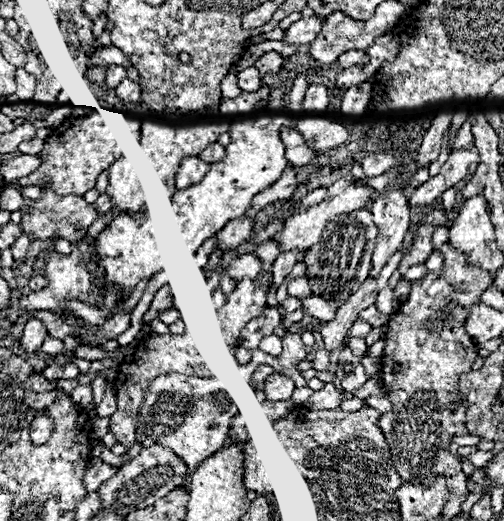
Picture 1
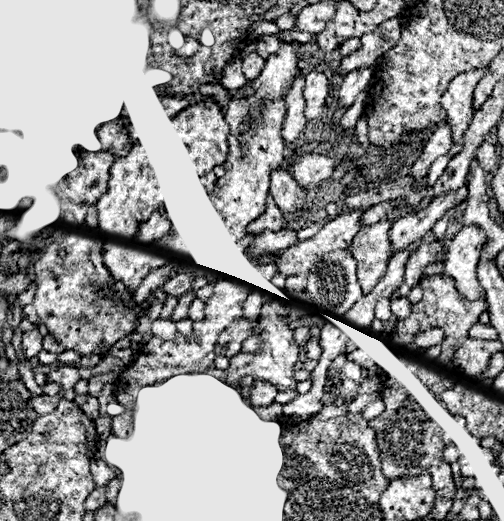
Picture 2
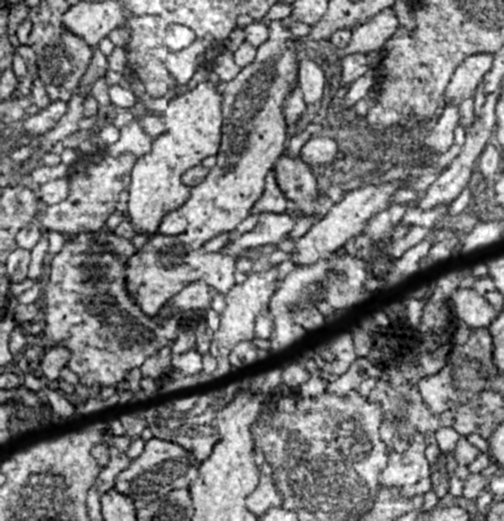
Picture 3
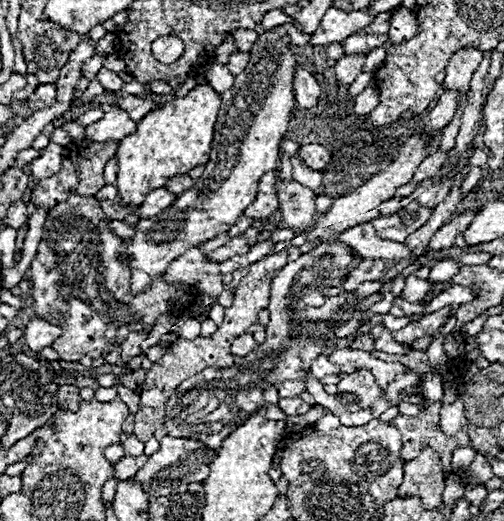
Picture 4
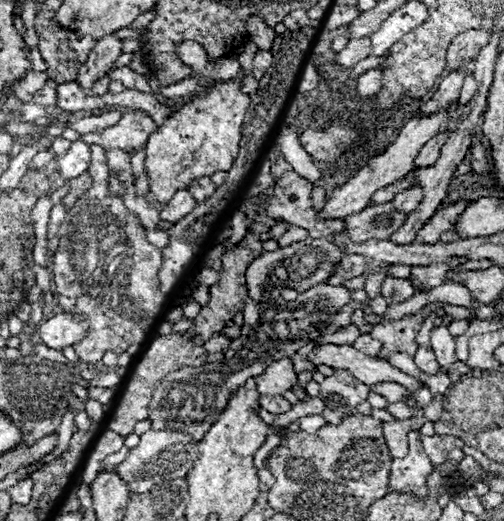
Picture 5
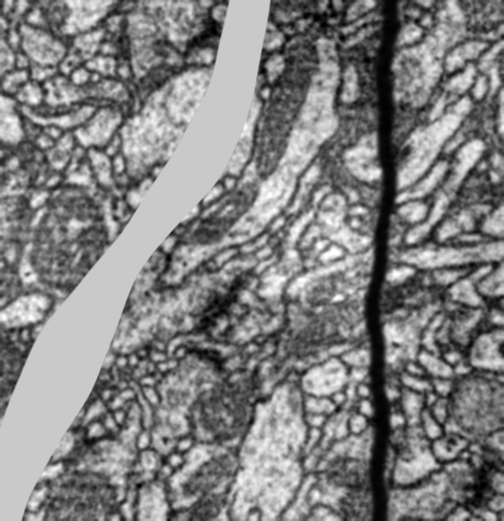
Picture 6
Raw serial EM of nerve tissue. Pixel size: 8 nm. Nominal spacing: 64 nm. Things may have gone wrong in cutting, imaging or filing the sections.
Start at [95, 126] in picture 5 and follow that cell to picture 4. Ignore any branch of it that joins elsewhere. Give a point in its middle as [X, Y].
[95, 115]

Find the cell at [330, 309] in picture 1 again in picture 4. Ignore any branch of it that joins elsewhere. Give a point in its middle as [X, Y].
[369, 288]

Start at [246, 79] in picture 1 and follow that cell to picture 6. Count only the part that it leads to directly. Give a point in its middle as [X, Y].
[275, 68]

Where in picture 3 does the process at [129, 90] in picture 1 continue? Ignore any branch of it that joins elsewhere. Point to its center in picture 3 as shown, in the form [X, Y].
[123, 98]

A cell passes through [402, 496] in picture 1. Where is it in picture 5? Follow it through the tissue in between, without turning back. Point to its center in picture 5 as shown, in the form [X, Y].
[408, 475]

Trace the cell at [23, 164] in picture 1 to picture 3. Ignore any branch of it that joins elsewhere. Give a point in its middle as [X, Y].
[53, 193]

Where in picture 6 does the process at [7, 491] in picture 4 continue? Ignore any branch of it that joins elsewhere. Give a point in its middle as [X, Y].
[39, 494]

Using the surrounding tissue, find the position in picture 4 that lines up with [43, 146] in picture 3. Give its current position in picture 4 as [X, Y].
[29, 128]

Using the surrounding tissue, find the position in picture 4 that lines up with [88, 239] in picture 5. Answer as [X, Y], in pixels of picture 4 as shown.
[66, 236]

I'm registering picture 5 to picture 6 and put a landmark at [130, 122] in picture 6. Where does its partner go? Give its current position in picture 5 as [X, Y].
[159, 131]

